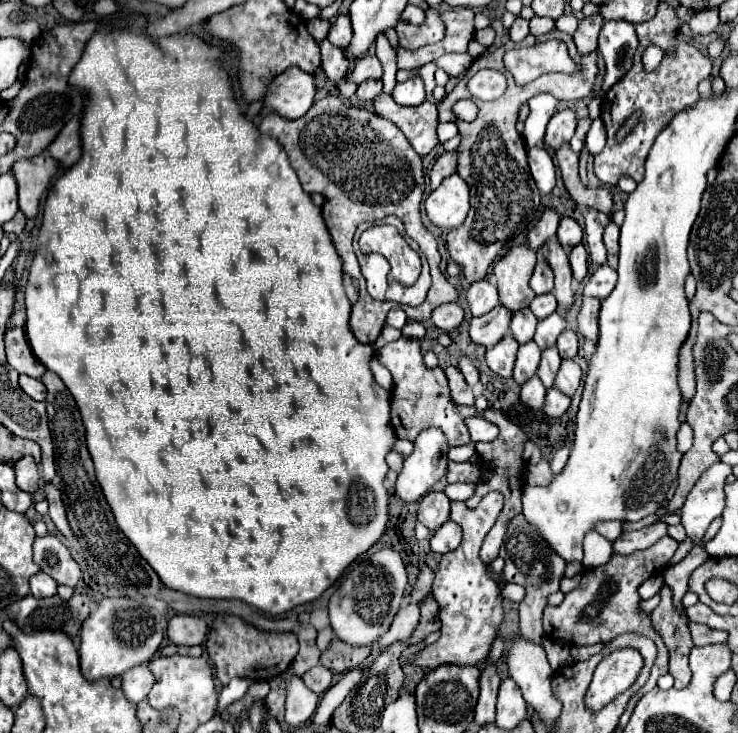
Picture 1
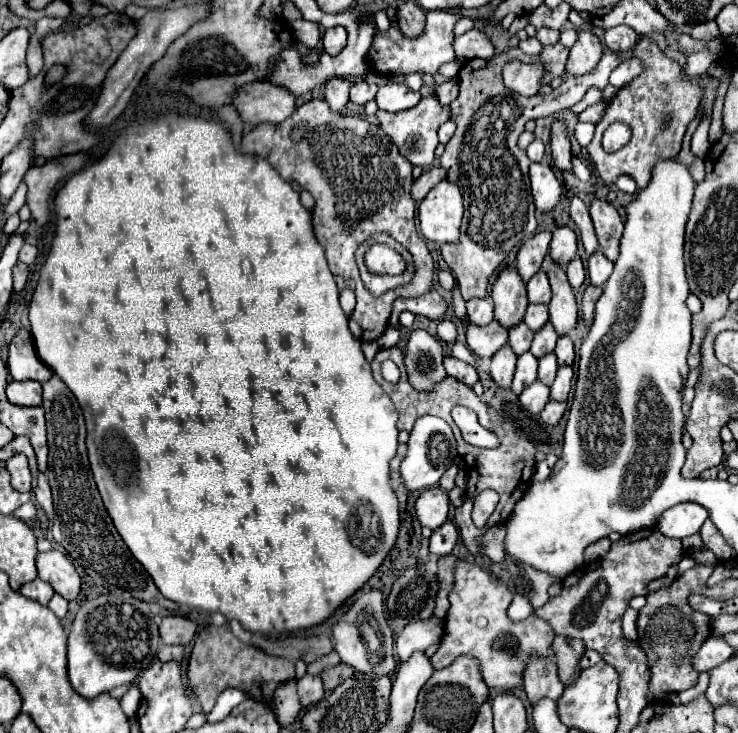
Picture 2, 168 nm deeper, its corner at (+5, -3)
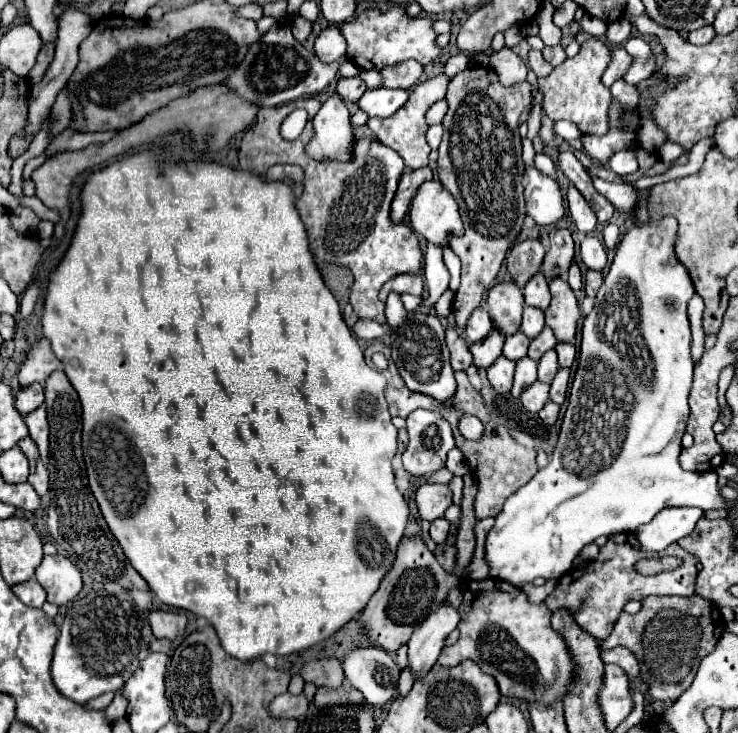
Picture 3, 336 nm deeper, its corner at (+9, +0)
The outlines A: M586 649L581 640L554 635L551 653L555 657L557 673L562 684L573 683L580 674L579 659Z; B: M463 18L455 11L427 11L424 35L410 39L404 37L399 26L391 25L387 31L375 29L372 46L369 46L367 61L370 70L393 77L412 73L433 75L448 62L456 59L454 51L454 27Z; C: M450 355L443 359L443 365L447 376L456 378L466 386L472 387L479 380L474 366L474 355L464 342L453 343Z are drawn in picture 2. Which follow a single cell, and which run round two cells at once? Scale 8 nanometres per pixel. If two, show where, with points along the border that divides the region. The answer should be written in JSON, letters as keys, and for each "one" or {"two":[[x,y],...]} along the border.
{"A":"one","B":"one","C":{"two":[[449,356],[455,356],[472,366]]}}

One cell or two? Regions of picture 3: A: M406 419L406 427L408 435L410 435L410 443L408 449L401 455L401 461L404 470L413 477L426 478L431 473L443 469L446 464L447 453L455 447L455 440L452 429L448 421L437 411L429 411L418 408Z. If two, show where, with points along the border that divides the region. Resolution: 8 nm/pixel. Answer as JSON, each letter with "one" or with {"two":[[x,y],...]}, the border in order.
{"A":"one"}

